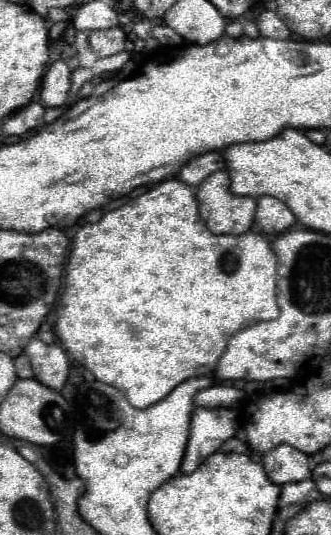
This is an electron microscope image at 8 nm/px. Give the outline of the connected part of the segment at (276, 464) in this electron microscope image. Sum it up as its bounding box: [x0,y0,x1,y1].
[262,444,312,486]

